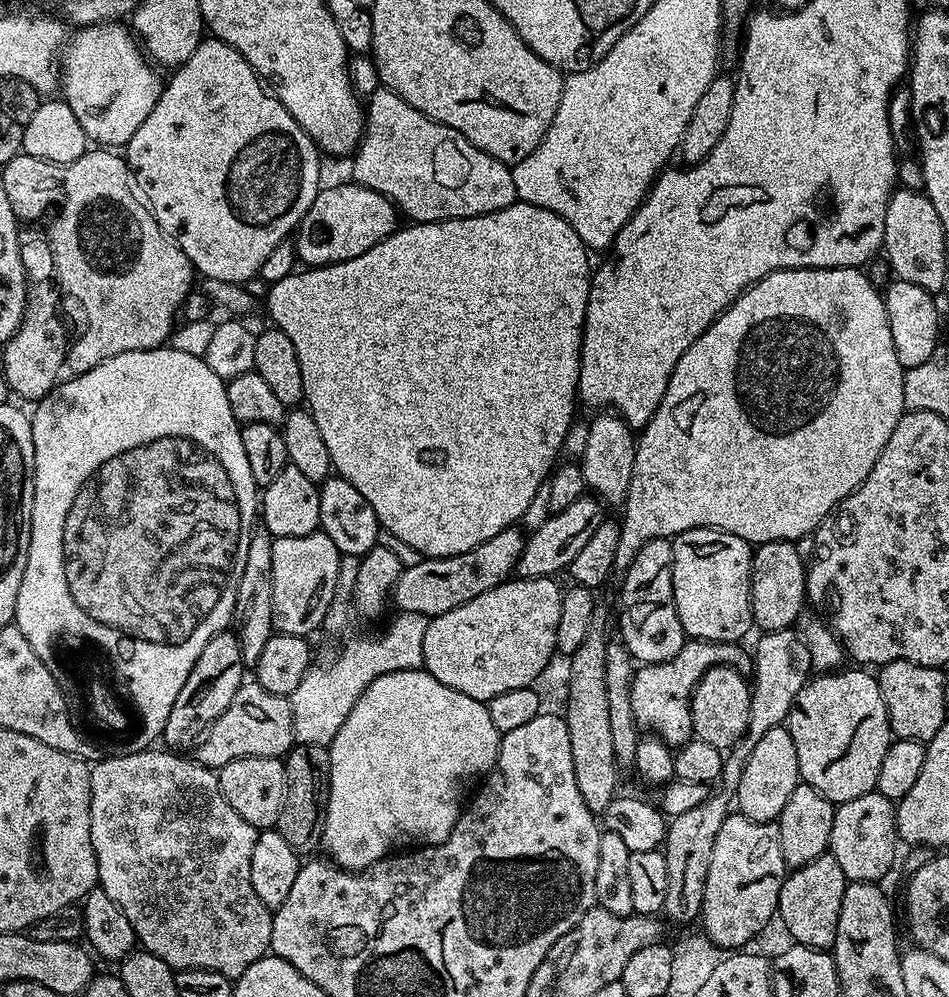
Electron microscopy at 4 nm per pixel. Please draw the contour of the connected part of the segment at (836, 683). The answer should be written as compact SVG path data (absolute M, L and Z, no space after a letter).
M860 666L845 667L838 670L838 678L830 679L827 674L818 674L818 682L814 682L814 686L808 683L802 686L802 690L798 690L798 699L800 699L800 720L802 720L802 712L810 712L812 718L812 708L822 708L822 700L824 700L824 708L836 708L836 702L842 702L840 706L844 708L862 708L860 716L856 714L856 724L864 724L858 726L858 738L854 740L856 746L868 746L868 758L850 758L850 762L862 762L864 766L870 766L870 770L854 770L852 778L854 780L842 780L842 766L832 768L832 764L820 772L810 772L803 783L808 784L814 790L818 790L818 794L822 794L833 806L837 804L845 804L850 802L850 798L862 798L862 794L876 791L876 783L878 782L878 770L882 770L882 758L886 758L886 750L892 744L894 739L892 727L888 721L886 714L886 702L882 702L882 694L880 693L880 681L875 675L872 676L871 671L865 670Z

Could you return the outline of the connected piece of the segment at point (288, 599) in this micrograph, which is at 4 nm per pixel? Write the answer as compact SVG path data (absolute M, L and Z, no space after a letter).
M319 530L306 534L302 538L275 537L272 542L274 550L274 618L272 627L281 636L311 637L311 632L323 625L326 610L330 610L334 598L334 588L337 585L338 562L342 553L334 542L324 532Z

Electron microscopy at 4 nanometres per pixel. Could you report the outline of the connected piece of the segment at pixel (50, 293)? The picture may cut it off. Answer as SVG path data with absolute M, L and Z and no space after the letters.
M24 226L18 231L18 254L22 258L22 266L24 267L24 295L26 303L24 306L24 317L20 320L20 325L16 328L15 334L6 341L4 348L4 368L2 375L8 383L8 391L13 397L21 396L24 400L32 400L31 402L39 402L56 387L60 368L65 367L66 357L70 347L69 337L64 337L64 328L60 325L60 320L56 317L56 296L58 297L58 285L55 281L56 272L52 268L54 266L54 258L50 250L50 242L47 235L43 231L40 232L36 226Z

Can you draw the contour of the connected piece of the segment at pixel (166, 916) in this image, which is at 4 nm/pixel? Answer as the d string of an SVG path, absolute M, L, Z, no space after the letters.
M172 750L156 752L135 752L125 756L105 755L97 759L90 768L90 842L94 846L96 865L98 866L98 884L104 893L126 914L130 926L134 926L139 947L146 952L152 952L162 962L166 962L173 970L185 968L213 968L229 978L239 978L251 964L258 962L263 956L269 955L272 943L270 942L270 930L272 929L272 912L254 894L254 882L250 882L250 854L254 854L254 842L258 835L258 829L226 798L220 789L220 777L213 769L199 764L194 758L188 760L184 754L177 754Z

